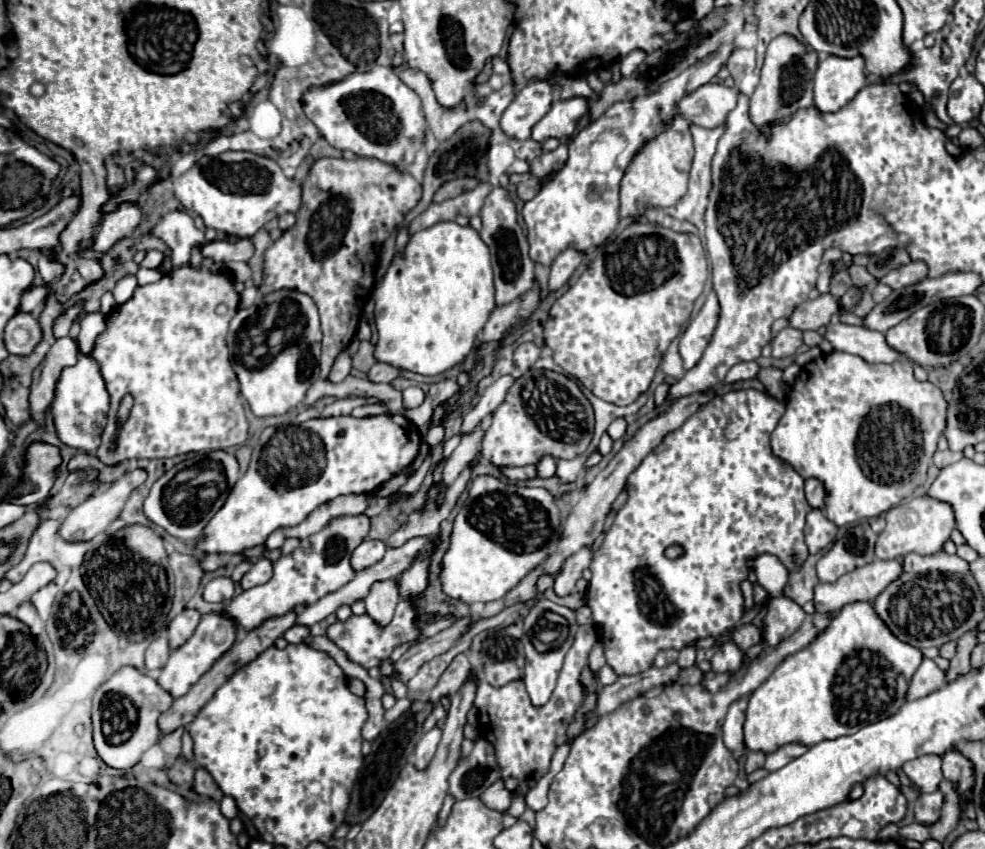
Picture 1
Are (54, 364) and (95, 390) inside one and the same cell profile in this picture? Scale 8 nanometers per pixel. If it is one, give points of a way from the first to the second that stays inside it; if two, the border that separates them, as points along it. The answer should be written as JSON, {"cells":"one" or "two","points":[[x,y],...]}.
{"cells":"two","points":[[49,411],[50,406],[55,400],[57,383],[61,378],[63,369],[76,365],[80,354]]}

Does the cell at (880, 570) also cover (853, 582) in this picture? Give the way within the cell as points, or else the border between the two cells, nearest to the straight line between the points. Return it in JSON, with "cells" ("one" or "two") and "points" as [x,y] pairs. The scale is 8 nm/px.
{"cells":"one","points":[[866,571]]}

